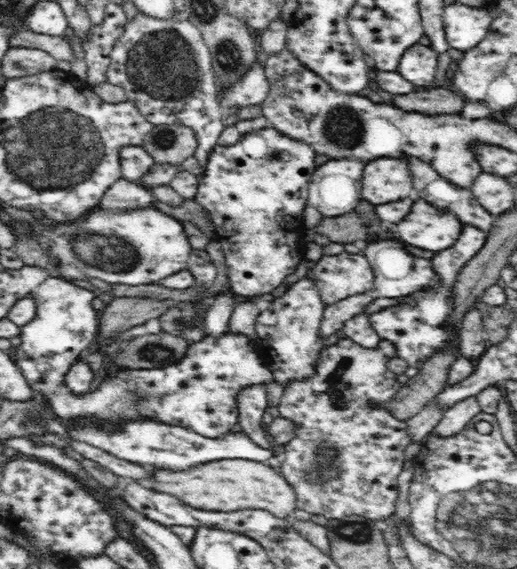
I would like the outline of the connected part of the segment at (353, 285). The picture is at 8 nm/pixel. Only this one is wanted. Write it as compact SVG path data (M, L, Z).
M339 253L339 255L324 255L316 262L314 270L311 272L315 276L314 283L319 289L319 294L326 306L334 305L350 296L368 293L374 289L375 273L371 268L370 261L361 253Z

